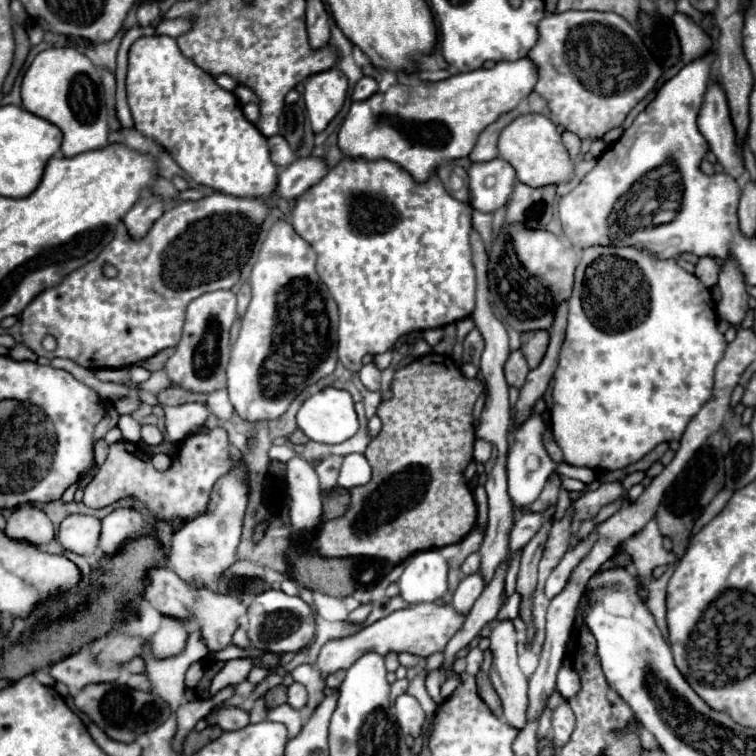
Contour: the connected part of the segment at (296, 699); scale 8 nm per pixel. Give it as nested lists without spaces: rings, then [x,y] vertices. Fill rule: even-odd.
[[[293,683],[293,685],[289,685],[289,705],[293,707],[293,709],[303,709],[305,705],[307,705],[307,689],[301,685],[301,683]]]

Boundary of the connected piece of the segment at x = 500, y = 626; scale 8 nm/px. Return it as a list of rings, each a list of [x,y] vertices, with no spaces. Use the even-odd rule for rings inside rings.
[[[493,619],[489,621],[491,627],[491,653],[493,653],[493,663],[491,663],[491,671],[489,671],[489,679],[497,691],[497,695],[501,697],[503,703],[503,719],[517,731],[521,731],[521,727],[525,727],[525,719],[527,719],[527,677],[521,673],[519,665],[517,665],[517,639],[515,639],[515,627],[511,619]]]

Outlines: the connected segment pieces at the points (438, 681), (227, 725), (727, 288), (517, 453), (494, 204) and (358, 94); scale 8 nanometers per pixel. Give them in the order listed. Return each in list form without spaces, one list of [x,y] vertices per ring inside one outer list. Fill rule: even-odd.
[[[433,671],[433,673],[429,673],[427,675],[427,693],[431,695],[431,699],[437,703],[437,705],[441,705],[443,703],[443,697],[441,697],[441,685],[443,685],[443,681],[445,681],[447,677],[443,675],[443,673],[439,673],[439,671]]]
[[[221,707],[205,717],[207,725],[217,725],[223,731],[237,731],[249,723],[249,715],[241,707]]]
[[[733,259],[723,263],[723,269],[719,273],[719,289],[723,297],[721,297],[721,303],[717,305],[717,315],[719,319],[725,319],[727,323],[739,329],[749,309],[747,305],[749,295],[747,295],[745,279]]]
[[[535,413],[521,427],[513,429],[515,439],[513,439],[513,445],[511,445],[509,457],[507,457],[507,475],[509,475],[509,495],[511,495],[517,511],[521,507],[529,507],[539,497],[545,481],[557,467],[557,463],[551,461],[551,457],[547,455],[547,451],[543,447],[543,431],[545,431],[545,423]]]
[[[491,159],[485,163],[473,163],[469,167],[469,191],[471,207],[483,213],[491,213],[503,207],[513,193],[515,171],[505,159]]]
[[[361,77],[351,97],[353,101],[363,101],[363,99],[369,99],[375,91],[377,91],[377,81],[373,77]]]

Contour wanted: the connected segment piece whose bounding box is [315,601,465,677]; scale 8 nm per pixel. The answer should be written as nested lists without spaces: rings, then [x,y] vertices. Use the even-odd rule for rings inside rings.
[[[443,601],[411,605],[407,609],[393,611],[391,615],[375,621],[373,625],[363,627],[361,631],[357,631],[357,635],[327,641],[319,653],[315,667],[319,669],[321,677],[327,677],[329,673],[335,673],[339,669],[349,669],[361,655],[365,655],[369,651],[375,651],[379,655],[407,651],[407,653],[413,653],[419,657],[429,657],[429,655],[445,649],[447,639],[453,637],[461,629],[463,621],[465,621],[465,617],[459,615],[451,605],[447,605]]]

